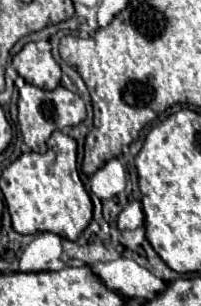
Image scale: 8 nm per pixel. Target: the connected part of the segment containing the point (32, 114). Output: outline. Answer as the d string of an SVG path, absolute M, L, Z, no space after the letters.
M17 84L19 86L19 114L17 114L17 120L19 120L19 128L21 128L21 134L23 134L23 140L25 144L33 150L33 152L43 152L47 146L47 140L50 135L56 130L62 130L66 126L75 126L79 122L83 122L85 118L85 104L81 100L79 94L75 92L69 92L67 88L63 86L57 86L55 90L41 90L33 84Z

